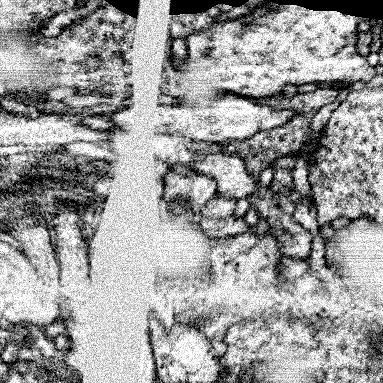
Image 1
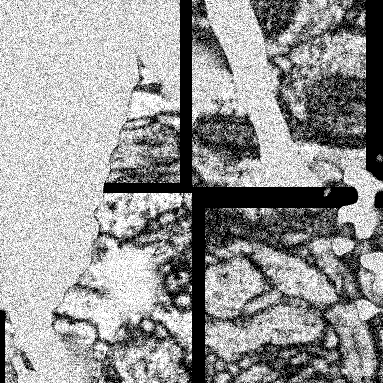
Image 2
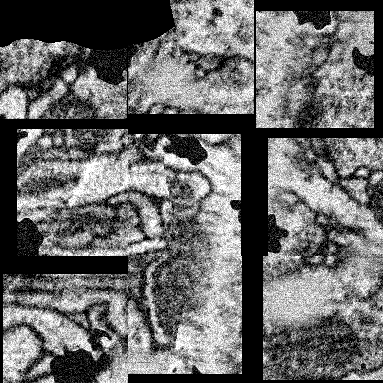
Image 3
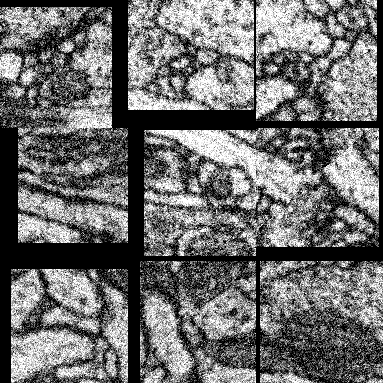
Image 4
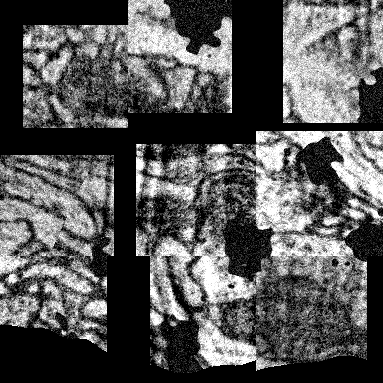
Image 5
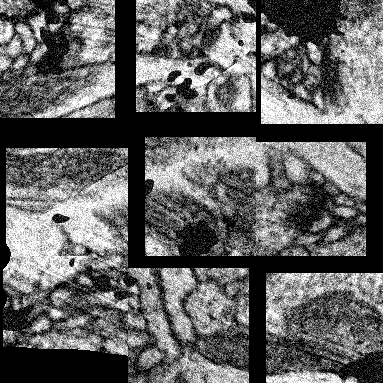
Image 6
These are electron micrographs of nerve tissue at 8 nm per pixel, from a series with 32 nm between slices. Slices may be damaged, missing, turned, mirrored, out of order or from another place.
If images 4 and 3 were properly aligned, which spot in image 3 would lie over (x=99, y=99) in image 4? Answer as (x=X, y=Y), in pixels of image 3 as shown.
(x=119, y=142)

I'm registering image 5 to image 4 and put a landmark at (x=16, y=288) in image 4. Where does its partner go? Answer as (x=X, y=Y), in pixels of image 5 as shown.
(x=7, y=231)

